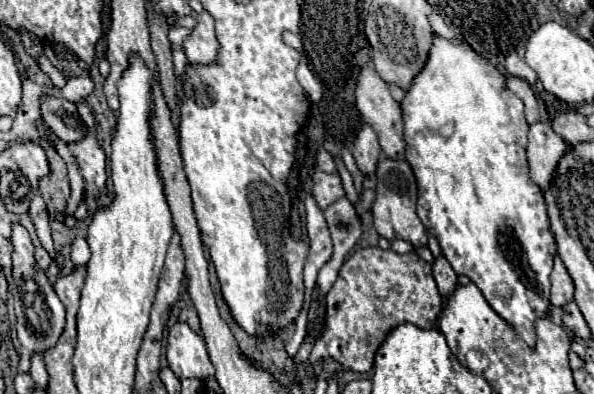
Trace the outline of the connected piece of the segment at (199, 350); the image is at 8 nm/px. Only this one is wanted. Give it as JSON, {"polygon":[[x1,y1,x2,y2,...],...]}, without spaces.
{"polygon":[[176,322,168,334,168,366,178,378,208,378,212,376,212,362,208,360,206,342,194,334,188,324]]}

